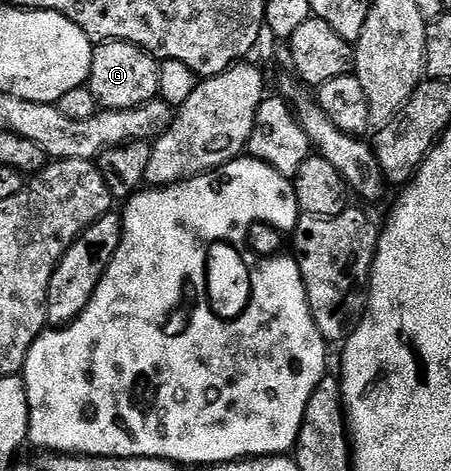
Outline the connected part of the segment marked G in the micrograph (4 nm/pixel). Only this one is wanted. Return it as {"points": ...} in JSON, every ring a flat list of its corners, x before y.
{"points":[[100,42,94,47,89,89,104,110,128,110,159,98,159,62,131,42]]}

